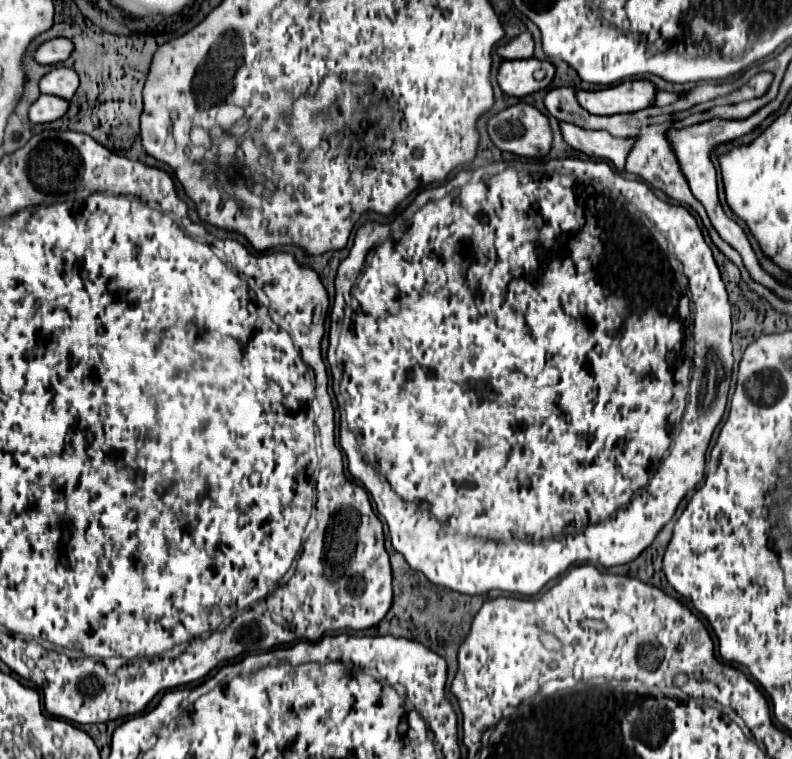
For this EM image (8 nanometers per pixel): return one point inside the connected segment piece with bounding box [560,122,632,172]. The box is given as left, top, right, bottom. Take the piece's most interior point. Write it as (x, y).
(595, 143)

